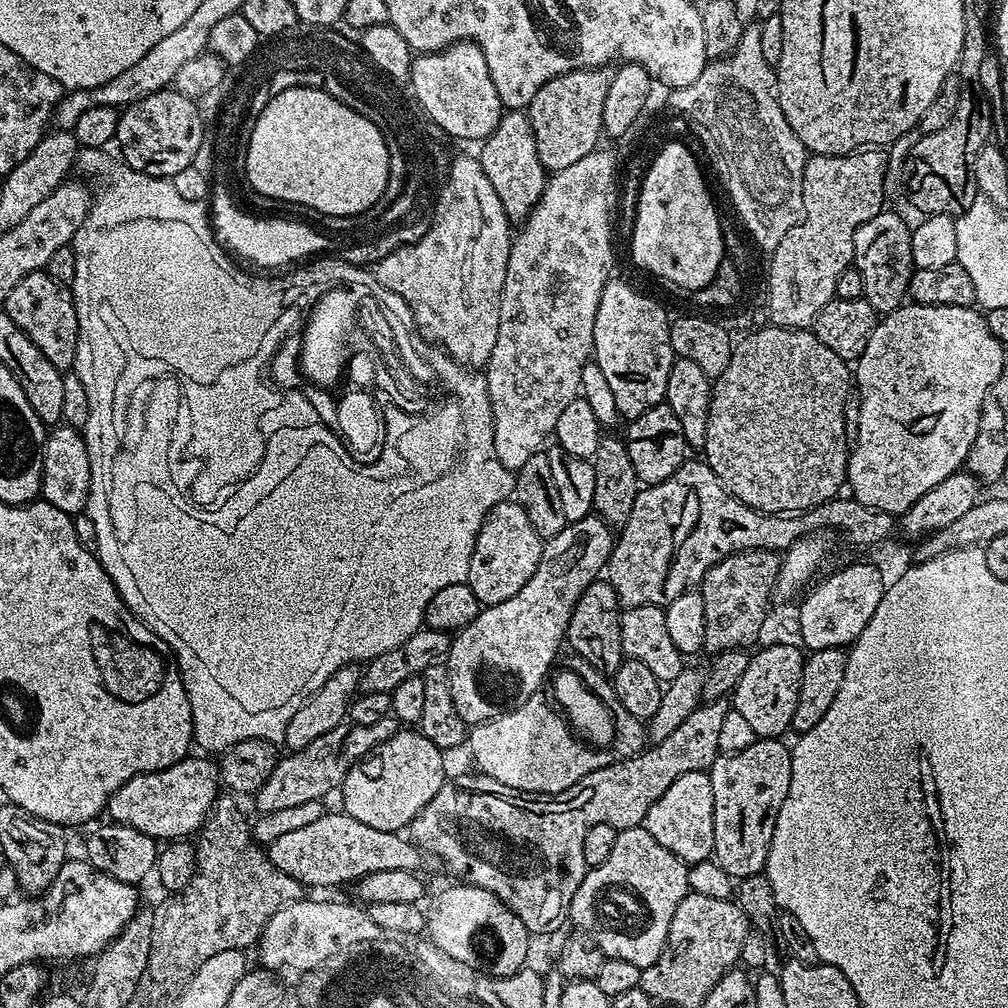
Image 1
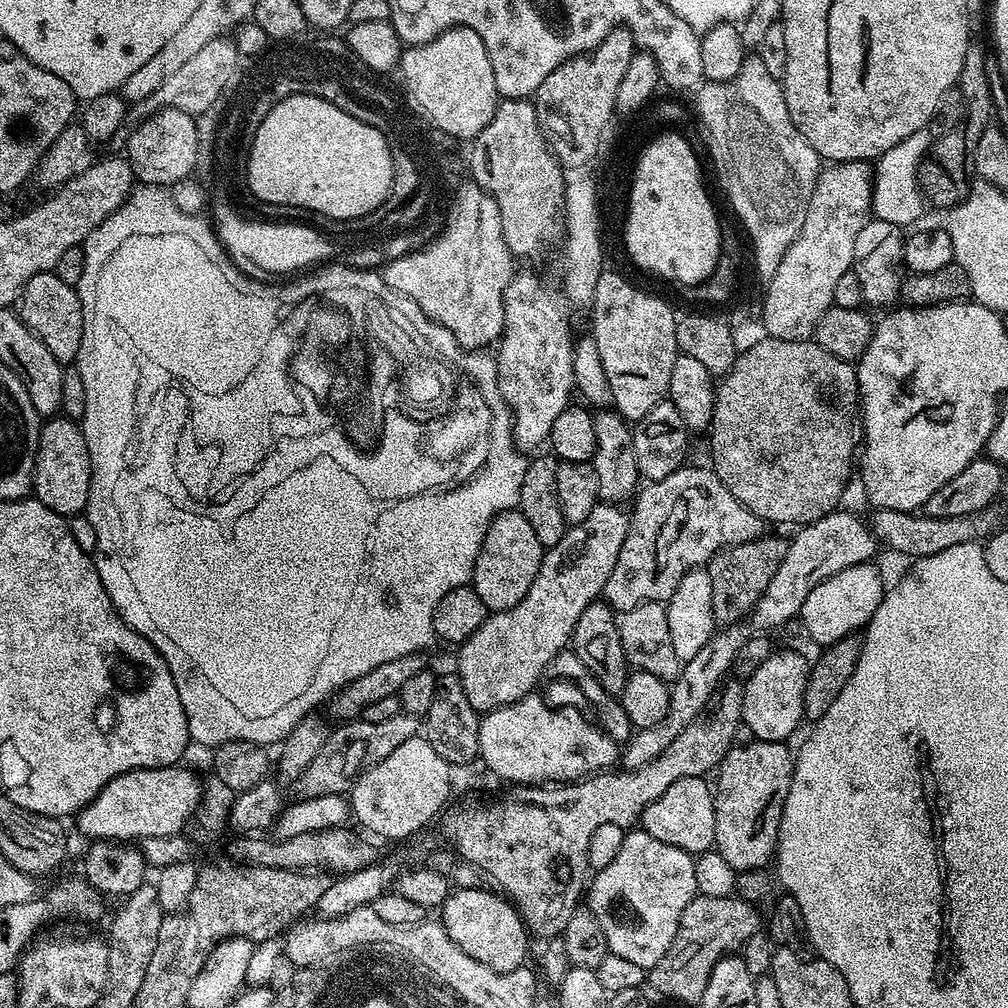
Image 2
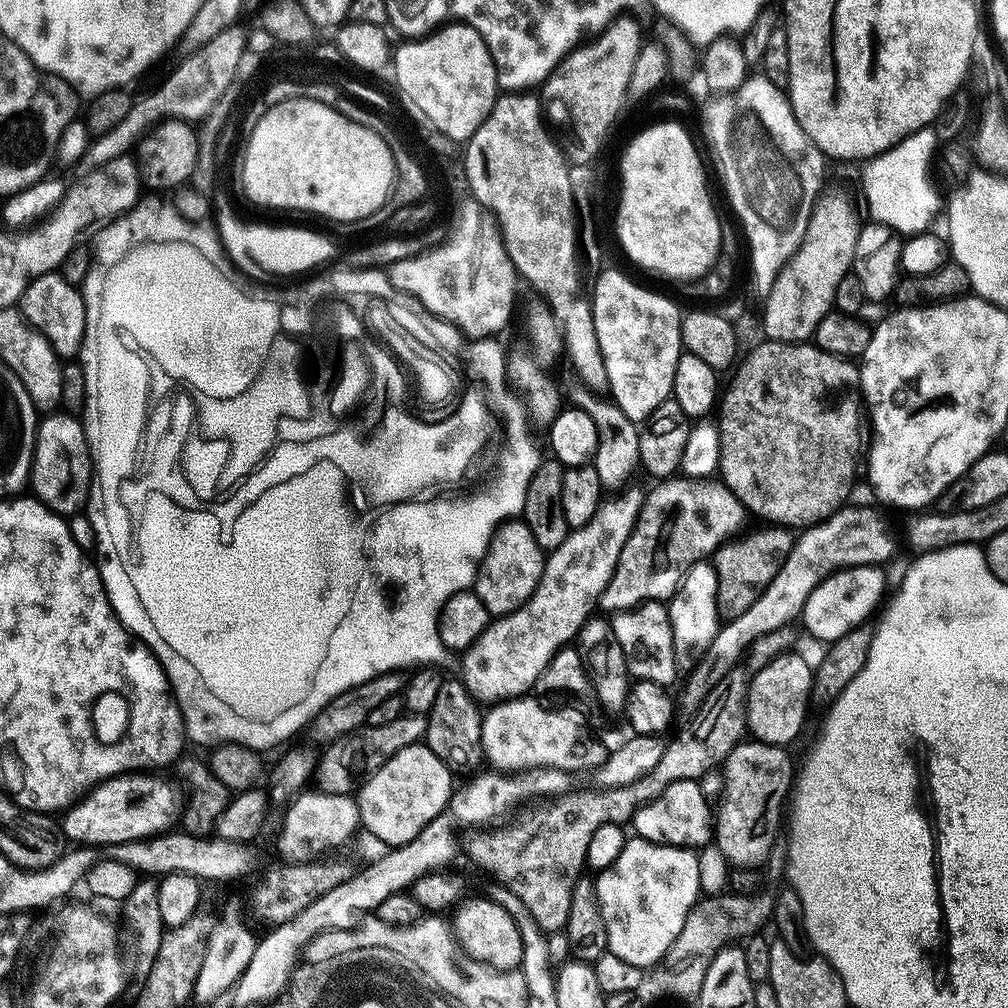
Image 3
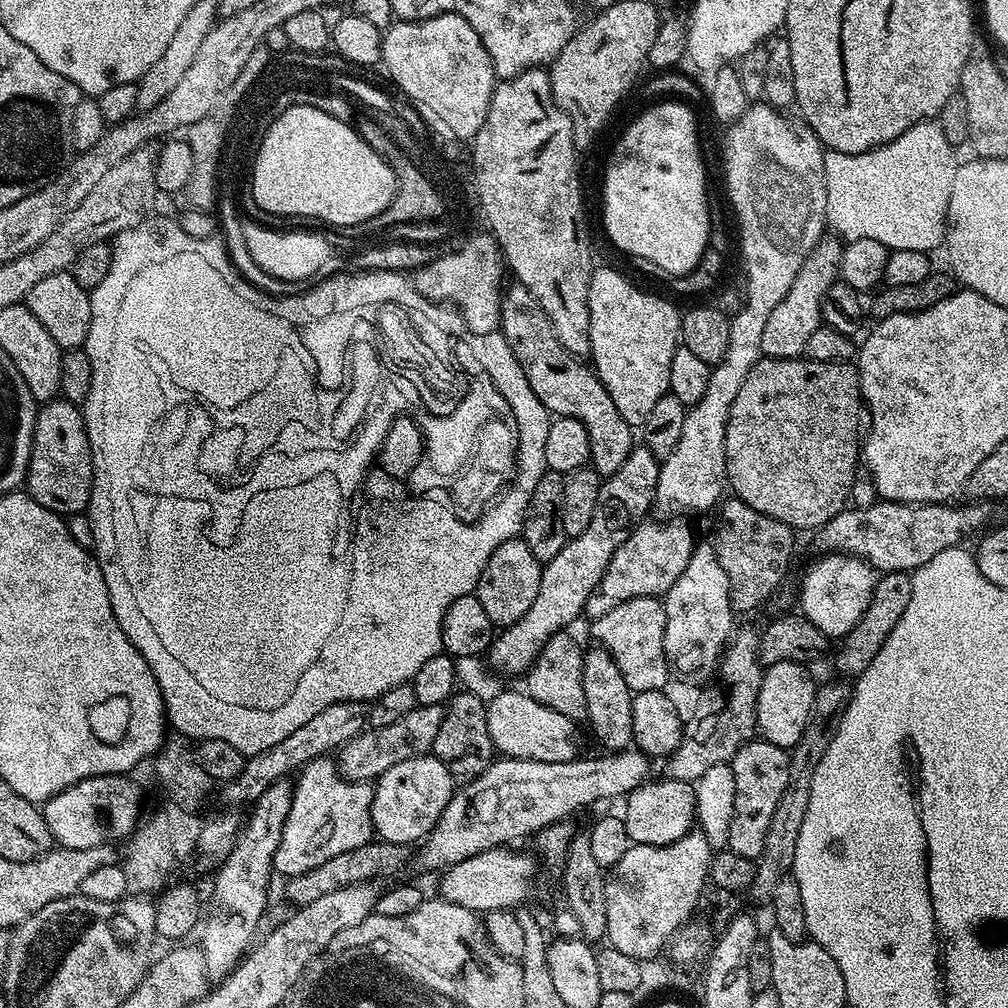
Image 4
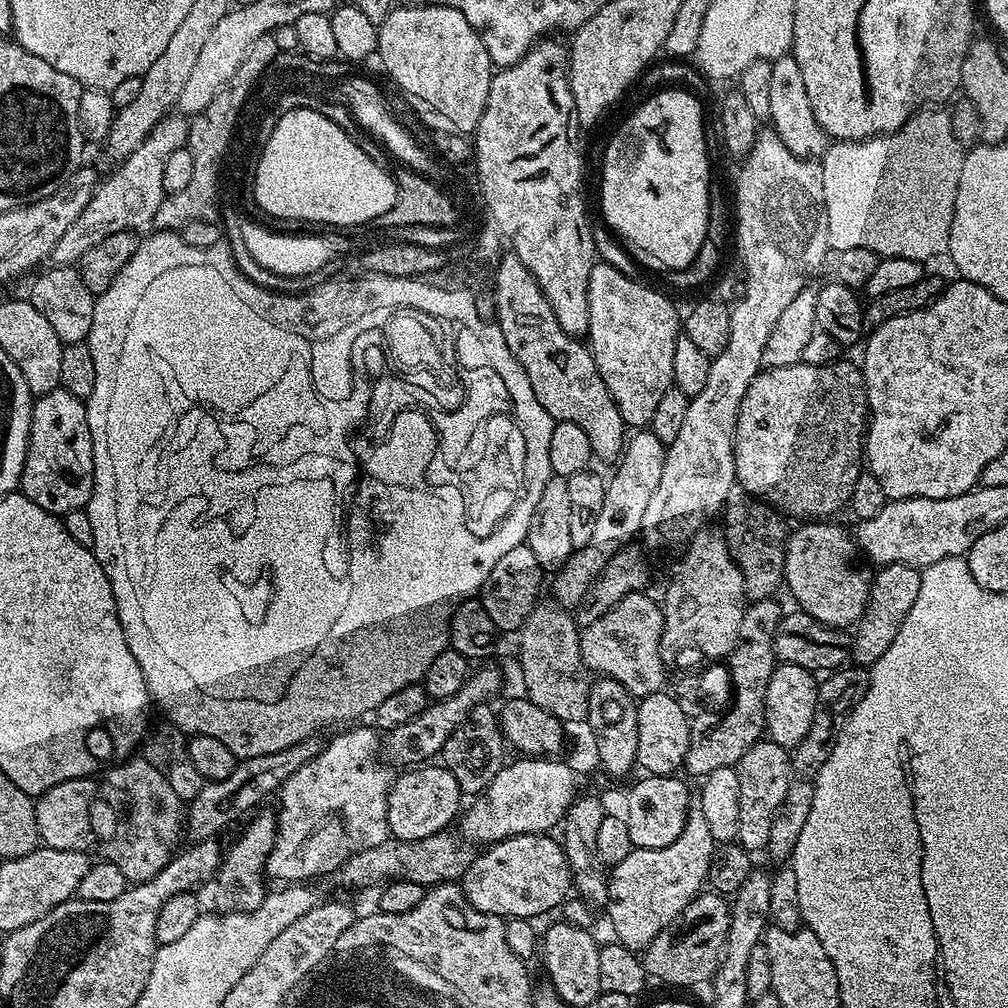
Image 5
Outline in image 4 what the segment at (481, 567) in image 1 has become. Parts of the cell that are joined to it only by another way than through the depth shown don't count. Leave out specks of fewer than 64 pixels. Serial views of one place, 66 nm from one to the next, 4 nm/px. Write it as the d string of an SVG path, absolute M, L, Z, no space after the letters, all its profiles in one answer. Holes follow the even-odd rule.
M523 538L502 542L502 546L490 554L490 562L486 562L478 578L474 595L478 602L482 602L493 626L500 630L509 628L518 622L518 618L522 618L522 614L526 614L526 610L530 610L530 606L534 606L534 598L538 598L541 571L542 561L530 554L530 546L526 546Z

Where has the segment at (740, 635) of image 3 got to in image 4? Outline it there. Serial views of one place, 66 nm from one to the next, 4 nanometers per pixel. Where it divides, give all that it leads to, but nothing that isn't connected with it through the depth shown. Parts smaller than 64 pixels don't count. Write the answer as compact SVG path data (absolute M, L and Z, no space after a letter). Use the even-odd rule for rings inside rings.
M880 500L865 508L849 506L830 522L815 529L816 544L821 553L843 552L865 560L877 573L907 572L921 568L934 554L947 548L955 548L963 536L984 527L992 516L993 501L974 500L964 502L961 508L951 508L948 502L939 504L896 504L893 500Z

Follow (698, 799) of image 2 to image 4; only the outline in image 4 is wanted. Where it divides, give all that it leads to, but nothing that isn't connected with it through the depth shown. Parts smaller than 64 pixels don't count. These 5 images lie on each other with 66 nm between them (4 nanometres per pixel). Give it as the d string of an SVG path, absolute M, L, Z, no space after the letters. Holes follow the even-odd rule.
M649 779L629 792L623 801L625 804L622 817L632 844L649 844L650 846L673 844L678 842L678 838L693 831L697 823L693 785L687 780L663 779Z

